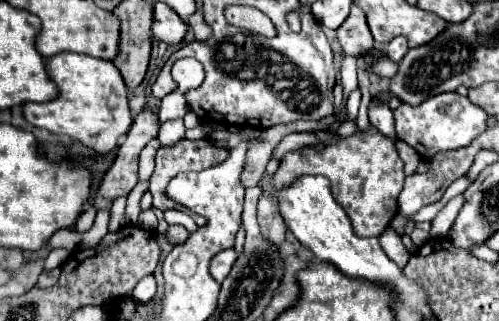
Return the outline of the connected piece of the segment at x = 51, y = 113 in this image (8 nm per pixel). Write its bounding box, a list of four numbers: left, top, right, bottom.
[23,51,133,153]

